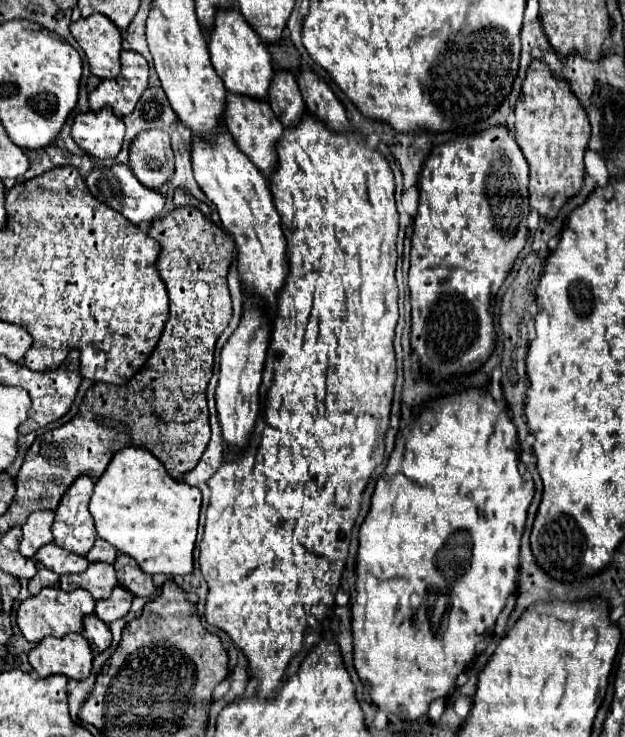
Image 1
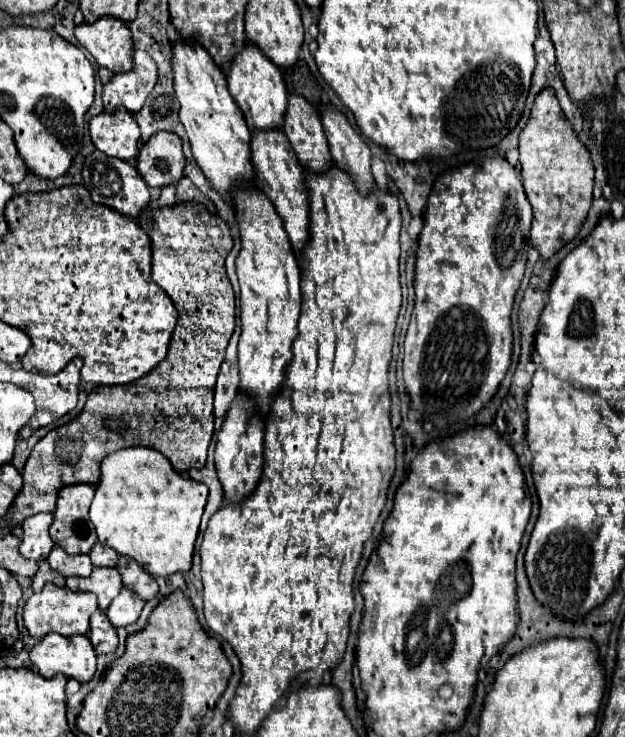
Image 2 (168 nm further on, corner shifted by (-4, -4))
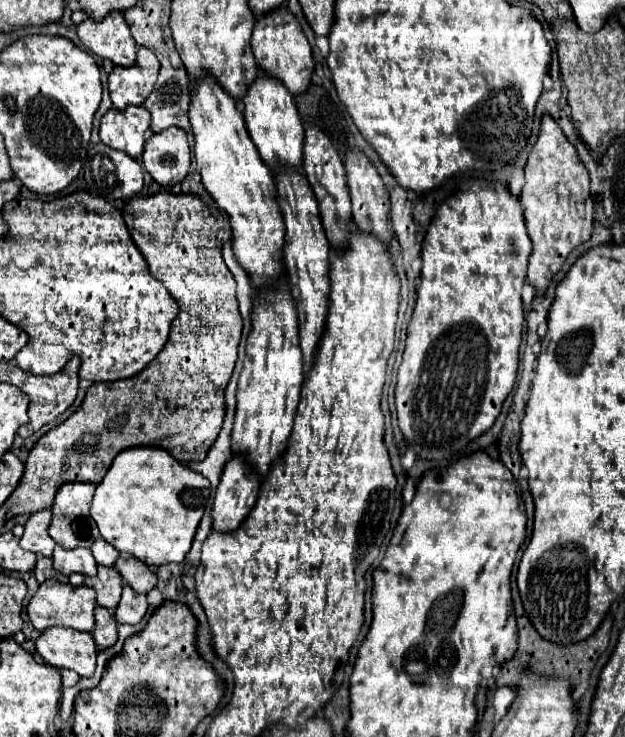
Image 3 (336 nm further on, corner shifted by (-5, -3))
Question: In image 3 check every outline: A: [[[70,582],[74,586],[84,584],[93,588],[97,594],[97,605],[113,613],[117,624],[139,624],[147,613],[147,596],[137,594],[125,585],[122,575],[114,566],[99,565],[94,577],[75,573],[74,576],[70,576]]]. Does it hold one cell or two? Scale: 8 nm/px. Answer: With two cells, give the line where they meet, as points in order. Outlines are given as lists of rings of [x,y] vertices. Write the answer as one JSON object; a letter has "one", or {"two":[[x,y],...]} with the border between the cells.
{"A":{"two":[[124,584],[120,599],[113,612]]}}

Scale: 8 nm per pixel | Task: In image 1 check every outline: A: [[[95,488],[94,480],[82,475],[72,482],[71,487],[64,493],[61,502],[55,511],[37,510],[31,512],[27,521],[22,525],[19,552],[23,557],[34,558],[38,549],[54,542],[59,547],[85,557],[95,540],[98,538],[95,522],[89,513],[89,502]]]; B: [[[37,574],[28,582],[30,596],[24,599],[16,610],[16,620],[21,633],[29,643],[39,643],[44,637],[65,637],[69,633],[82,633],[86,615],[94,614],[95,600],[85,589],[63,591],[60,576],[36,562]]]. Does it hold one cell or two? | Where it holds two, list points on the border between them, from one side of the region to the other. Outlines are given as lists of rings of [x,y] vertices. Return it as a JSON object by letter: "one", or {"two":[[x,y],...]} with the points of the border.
{"A":{"two":[[54,511],[51,526],[51,534],[54,541]]},"B":{"two":[[59,588],[47,586],[37,594],[30,596]]}}

